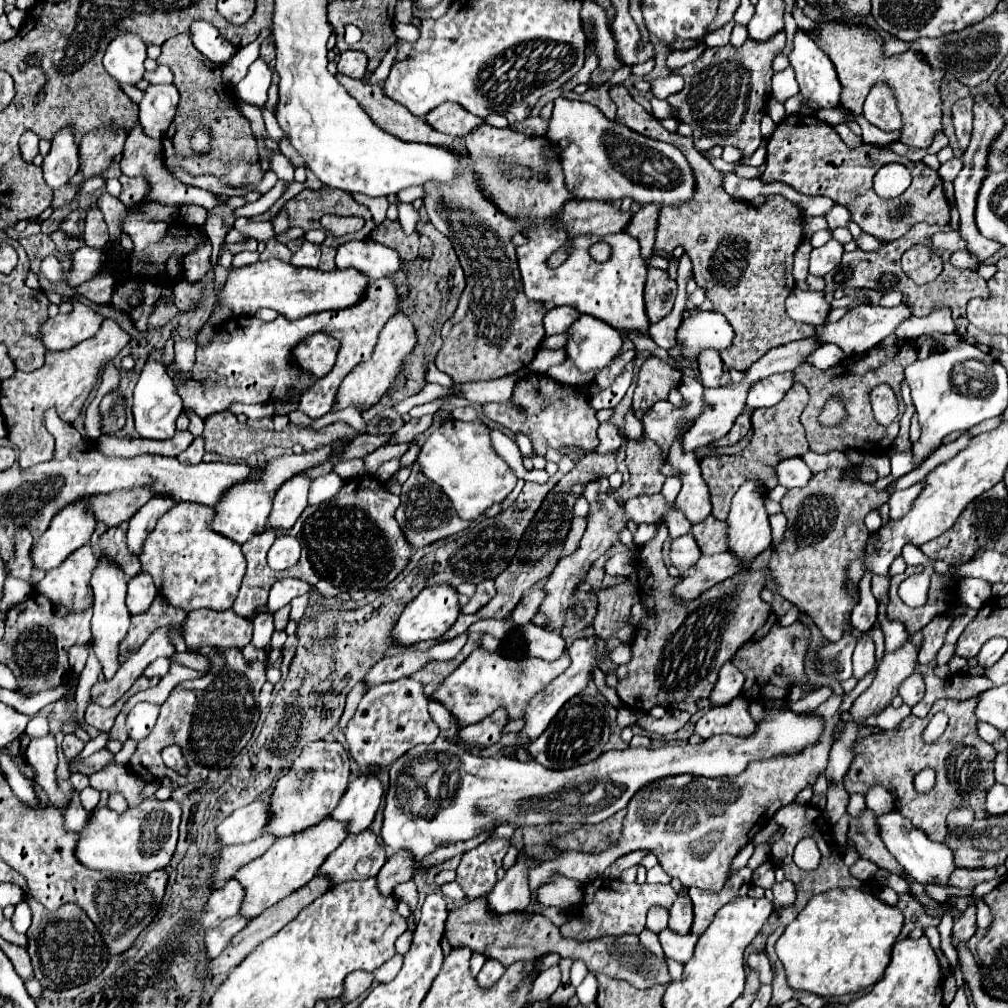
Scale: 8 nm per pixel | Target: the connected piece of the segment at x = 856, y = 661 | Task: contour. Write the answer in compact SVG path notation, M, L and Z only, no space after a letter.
M864 635L857 640L852 655L853 677L858 681L870 673L876 663L875 646L869 635Z

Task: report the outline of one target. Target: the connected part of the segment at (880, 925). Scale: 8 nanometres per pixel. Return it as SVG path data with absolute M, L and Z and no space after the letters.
M833 889L807 903L801 915L787 925L775 951L785 965L789 987L819 997L841 997L881 981L901 927L903 913L897 907L859 889Z

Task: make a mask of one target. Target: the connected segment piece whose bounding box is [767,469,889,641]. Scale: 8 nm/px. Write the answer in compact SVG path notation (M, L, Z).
M827 469L811 477L805 487L789 489L781 499L787 529L783 541L771 545L773 555L767 571L775 581L777 593L793 603L799 613L813 619L827 641L837 641L849 627L849 613L857 603L845 587L845 565L865 547L869 531L863 523L865 515L885 505L889 495L873 485L851 481L843 469Z

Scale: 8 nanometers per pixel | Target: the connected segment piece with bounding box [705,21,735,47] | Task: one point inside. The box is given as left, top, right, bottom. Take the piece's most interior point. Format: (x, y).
(721, 38)

